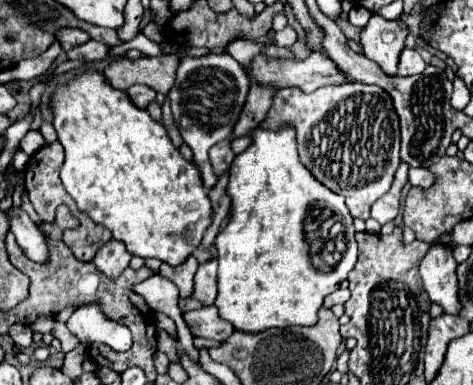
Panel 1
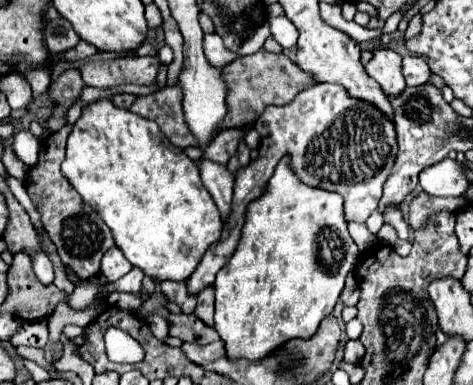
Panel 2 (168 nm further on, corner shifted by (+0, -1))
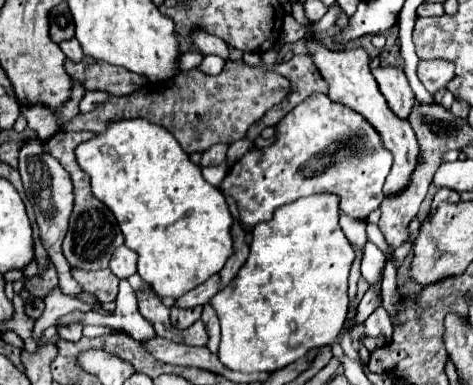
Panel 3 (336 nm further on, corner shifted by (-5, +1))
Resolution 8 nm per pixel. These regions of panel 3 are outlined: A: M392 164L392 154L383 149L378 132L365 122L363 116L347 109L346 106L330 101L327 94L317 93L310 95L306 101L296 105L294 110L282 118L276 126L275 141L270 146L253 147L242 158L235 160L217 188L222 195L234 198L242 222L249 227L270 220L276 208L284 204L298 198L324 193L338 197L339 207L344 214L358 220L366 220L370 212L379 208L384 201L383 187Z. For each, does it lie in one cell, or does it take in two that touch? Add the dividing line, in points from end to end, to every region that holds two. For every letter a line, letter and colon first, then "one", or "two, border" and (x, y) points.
A: one

